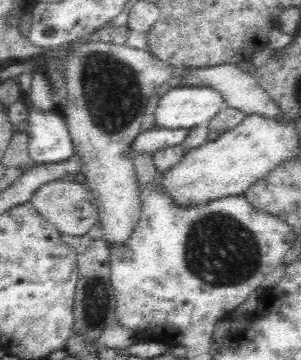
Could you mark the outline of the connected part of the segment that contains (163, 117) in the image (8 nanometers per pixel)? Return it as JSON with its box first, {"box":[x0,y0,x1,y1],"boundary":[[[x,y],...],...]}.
{"box":[155,86,227,130],"boundary":[[[209,86],[173,87],[159,99],[155,121],[157,126],[188,130],[211,121],[227,106],[221,93]]]}

